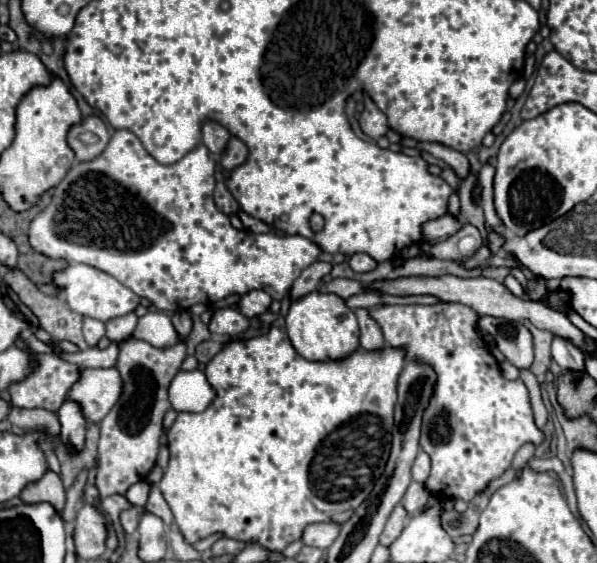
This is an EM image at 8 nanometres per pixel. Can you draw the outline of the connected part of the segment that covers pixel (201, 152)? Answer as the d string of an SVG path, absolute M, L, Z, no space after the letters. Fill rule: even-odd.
M115 131L105 151L87 163L75 163L53 189L51 205L31 221L31 247L51 259L85 263L115 277L135 295L149 299L161 311L189 309L195 303L211 305L229 295L253 289L267 291L281 301L299 273L317 261L321 247L301 235L237 231L213 201L215 155L199 145L173 165L157 163L131 131Z

